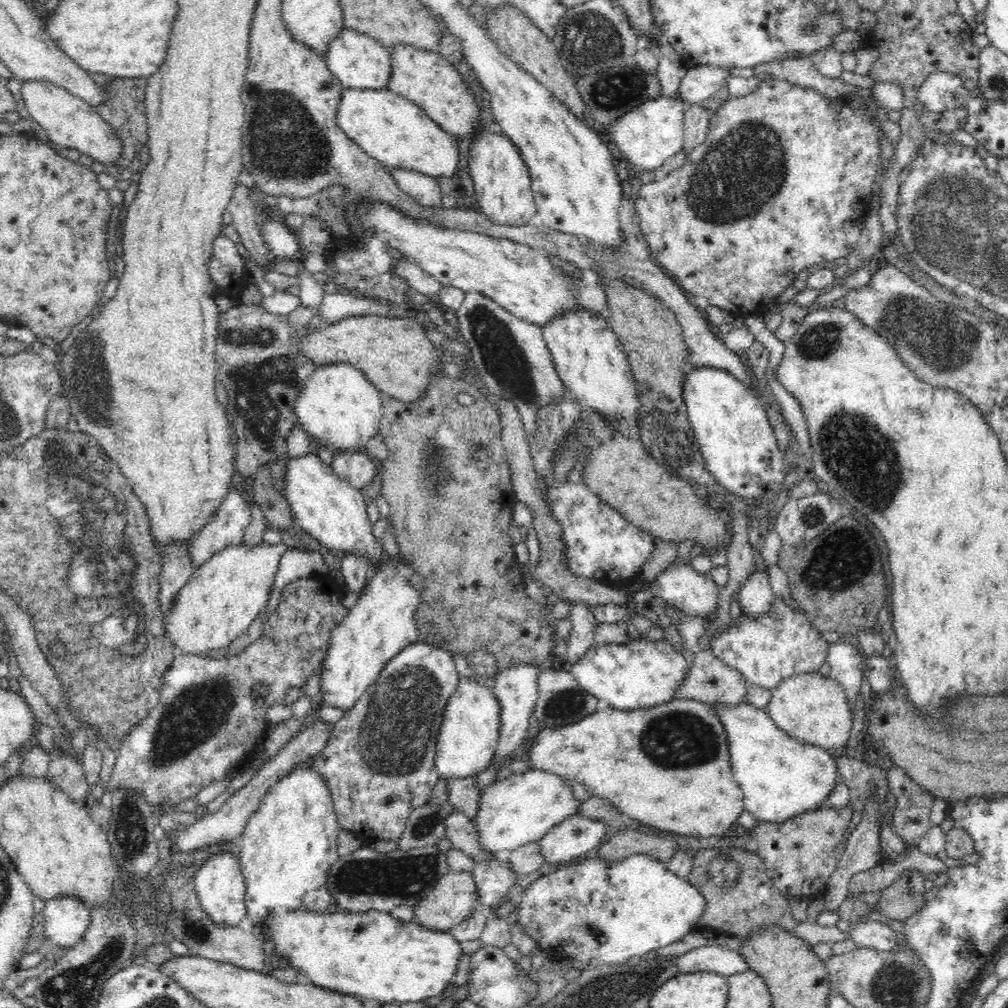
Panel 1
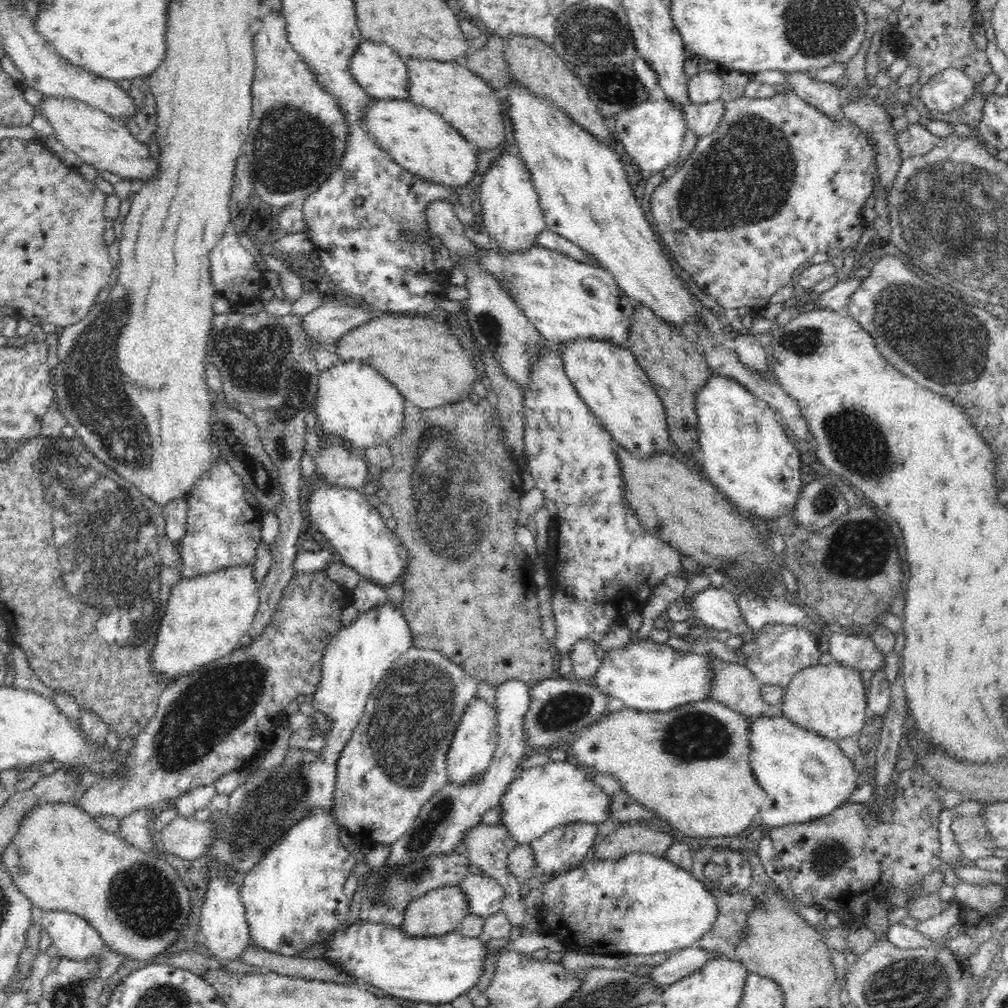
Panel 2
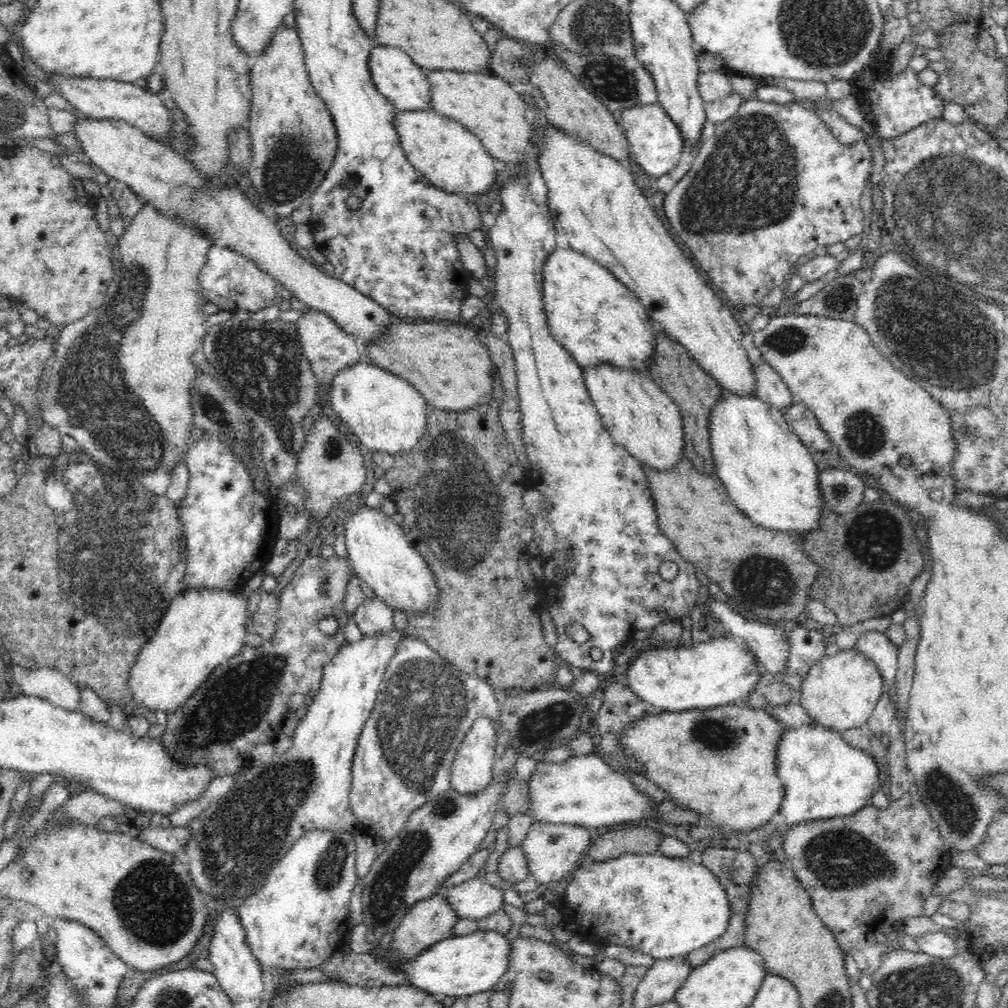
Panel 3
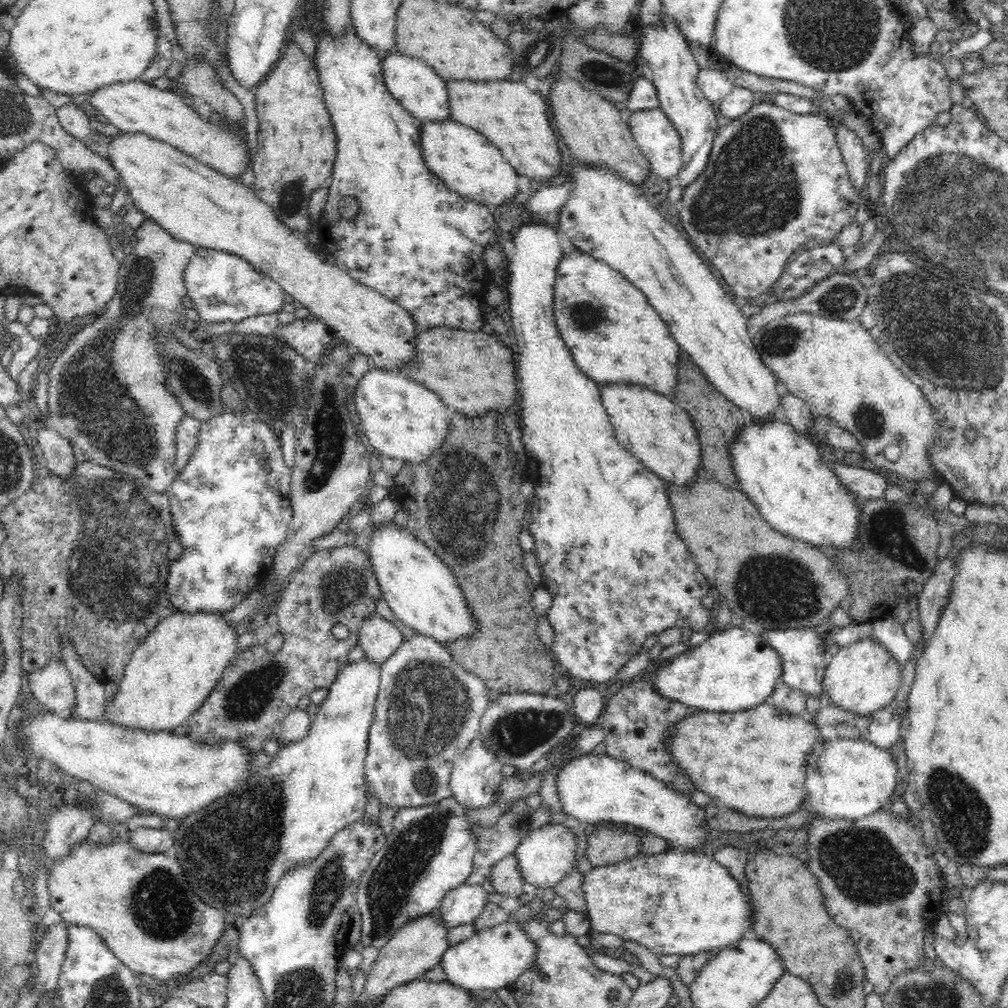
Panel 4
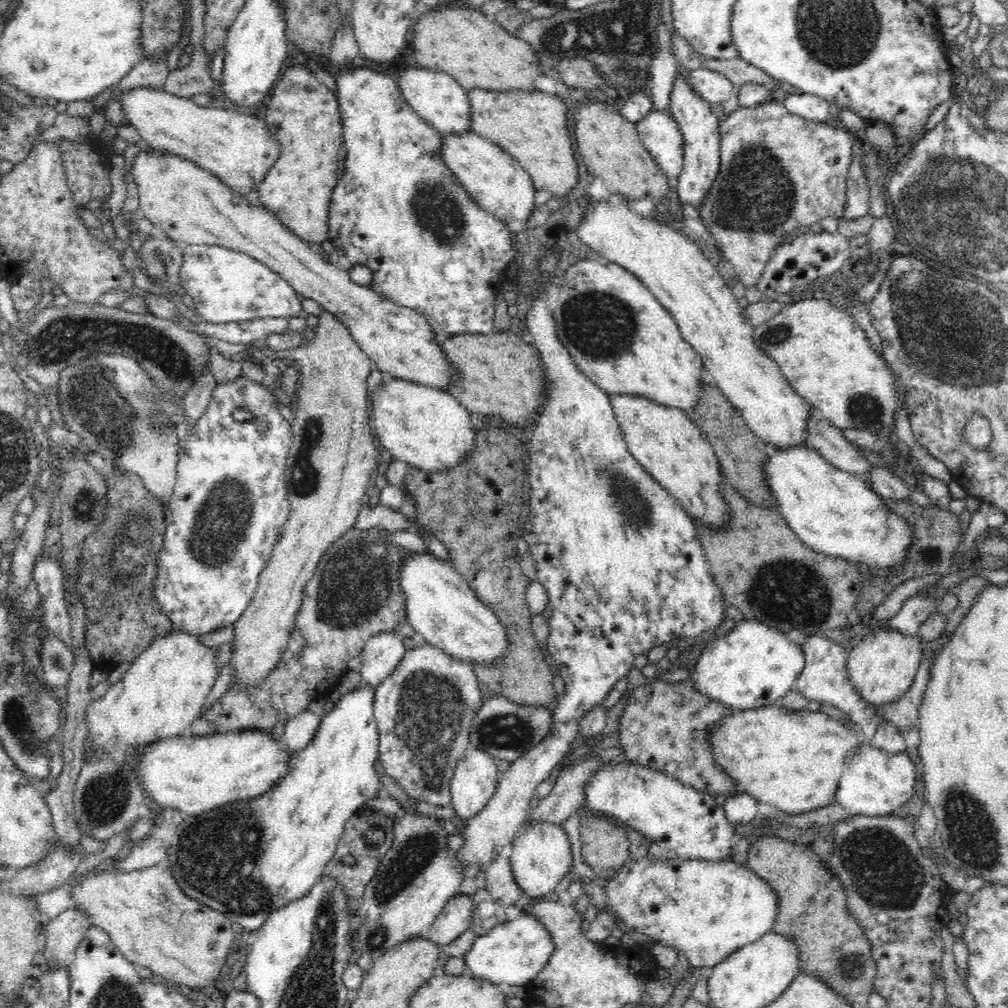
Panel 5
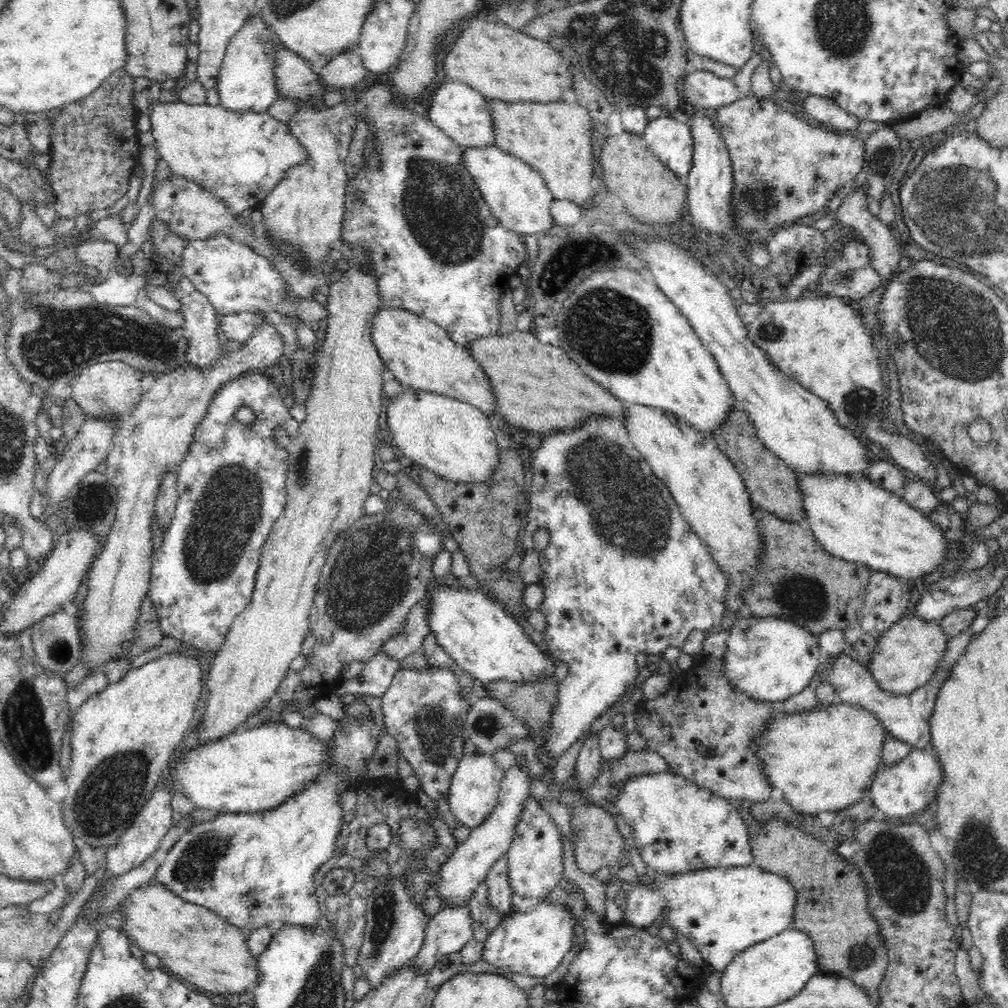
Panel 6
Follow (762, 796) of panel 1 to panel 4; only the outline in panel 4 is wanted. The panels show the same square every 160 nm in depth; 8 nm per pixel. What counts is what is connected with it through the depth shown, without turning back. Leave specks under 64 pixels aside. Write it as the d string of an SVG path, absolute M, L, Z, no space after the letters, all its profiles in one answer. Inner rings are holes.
M852 735L833 740L824 739L819 742L819 745L814 745L807 760L806 800L801 809L810 811L810 815L814 818L858 821L890 806L890 798L896 786L900 784L896 781L896 774L898 774L898 767L889 749L878 748L864 738Z

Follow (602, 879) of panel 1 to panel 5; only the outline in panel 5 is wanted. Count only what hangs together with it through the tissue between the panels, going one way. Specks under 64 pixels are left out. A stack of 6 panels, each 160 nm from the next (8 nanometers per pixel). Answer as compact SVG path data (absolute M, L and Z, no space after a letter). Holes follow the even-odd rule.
M647 855L640 860L629 859L607 881L608 884L603 886L607 904L598 907L598 916L591 923L590 930L585 934L586 938L593 943L601 942L608 938L621 922L627 930L644 934L654 943L664 944L675 951L682 950L689 959L689 973L706 966L712 968L729 957L737 948L770 933L778 918L778 897L769 884L746 865L739 866L730 860L669 860Z

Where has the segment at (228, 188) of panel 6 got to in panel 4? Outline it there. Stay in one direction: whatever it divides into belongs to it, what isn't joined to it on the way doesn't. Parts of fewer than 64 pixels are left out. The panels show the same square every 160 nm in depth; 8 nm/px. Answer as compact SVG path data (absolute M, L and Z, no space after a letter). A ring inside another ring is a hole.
M140 79L117 82L100 87L89 94L90 106L98 116L122 132L144 133L150 138L167 142L222 174L239 179L248 164L248 147L244 131L229 128L225 123L210 123L190 106L185 96L156 88ZM245 142L245 143L244 143Z

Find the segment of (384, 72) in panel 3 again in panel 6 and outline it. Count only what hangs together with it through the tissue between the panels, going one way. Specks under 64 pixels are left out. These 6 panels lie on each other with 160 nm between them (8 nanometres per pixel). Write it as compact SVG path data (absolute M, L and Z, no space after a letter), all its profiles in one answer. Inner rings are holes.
M447 78L446 82L432 91L428 112L428 118L463 148L495 145L493 120L488 108L488 100L466 83Z

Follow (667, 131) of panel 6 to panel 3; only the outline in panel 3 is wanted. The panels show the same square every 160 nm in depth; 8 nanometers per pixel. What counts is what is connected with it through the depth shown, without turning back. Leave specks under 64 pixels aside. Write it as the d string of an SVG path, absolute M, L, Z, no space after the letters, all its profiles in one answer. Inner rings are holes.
M656 104L637 105L617 113L619 125L630 145L631 165L642 166L646 174L658 176L674 170L680 160L684 137L670 115Z

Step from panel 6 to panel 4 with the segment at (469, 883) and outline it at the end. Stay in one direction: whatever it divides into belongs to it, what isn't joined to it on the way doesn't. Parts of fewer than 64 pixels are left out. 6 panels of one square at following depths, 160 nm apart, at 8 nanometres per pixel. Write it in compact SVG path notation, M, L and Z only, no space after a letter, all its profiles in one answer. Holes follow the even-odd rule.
M531 221L528 223L523 224L518 229L516 229L513 233L510 232L502 237L502 240L505 243L505 247L511 248L511 244L513 244L514 252L507 254L505 262L508 265L505 267L505 290L506 293L506 302L510 304L510 322L512 323L512 328L514 329L514 343L513 347L516 349L516 361L517 361L517 374L518 374L518 386L517 390L520 392L520 398L522 398L522 408L521 408L521 416L522 416L522 443L524 443L524 447L528 452L532 452L530 454L530 458L534 460L534 462L538 462L538 464L546 464L546 466L536 466L536 472L538 472L538 478L540 480L546 480L546 482L552 482L552 484L536 484L533 486L535 488L534 496L532 498L531 503L531 510L532 510L532 521L529 525L529 531L534 537L535 540L535 547L533 549L533 553L538 557L538 563L542 567L543 577L544 577L544 588L548 591L553 598L552 606L550 610L547 612L548 620L552 627L554 627L554 644L552 646L552 650L560 662L563 669L568 670L567 674L570 676L574 676L574 678L580 678L580 680L588 680L588 682L608 682L612 680L618 671L627 663L630 656L634 656L641 648L642 644L646 640L647 636L651 634L659 635L661 632L664 632L667 628L678 627L678 628L691 628L694 632L702 632L708 631L712 625L714 618L710 615L710 611L707 611L706 608L702 605L702 598L708 595L708 591L711 589L710 582L707 581L705 574L702 574L700 570L698 570L698 566L696 566L696 562L690 558L690 554L688 554L688 550L686 550L686 544L678 538L678 534L676 534L676 530L674 530L674 510L670 508L670 502L668 502L668 498L666 498L666 486L667 483L662 480L658 475L650 472L650 469L647 469L632 453L626 451L621 445L620 442L616 439L615 432L613 426L611 425L610 415L606 412L604 405L602 404L602 399L600 396L600 385L596 383L594 380L591 380L586 374L582 373L582 370L578 369L575 360L573 359L573 354L571 351L566 347L564 340L560 337L558 333L557 324L555 322L554 317L554 310L553 310L553 302L554 302L554 283L558 268L558 263L560 262L562 254L562 246L558 241L558 236L556 235L557 230L554 227L542 223L536 223L536 221Z

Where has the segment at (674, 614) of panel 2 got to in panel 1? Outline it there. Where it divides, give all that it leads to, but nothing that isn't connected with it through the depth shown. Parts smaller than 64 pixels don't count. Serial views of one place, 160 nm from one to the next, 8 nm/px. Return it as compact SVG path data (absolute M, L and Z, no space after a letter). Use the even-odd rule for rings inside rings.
M670 563L665 570L658 574L652 586L645 583L638 592L631 596L634 604L637 602L640 607L644 607L646 602L656 596L659 600L665 601L688 615L700 615L704 618L716 616L718 614L717 600L721 588L708 575L702 575L693 569L692 565L681 563Z

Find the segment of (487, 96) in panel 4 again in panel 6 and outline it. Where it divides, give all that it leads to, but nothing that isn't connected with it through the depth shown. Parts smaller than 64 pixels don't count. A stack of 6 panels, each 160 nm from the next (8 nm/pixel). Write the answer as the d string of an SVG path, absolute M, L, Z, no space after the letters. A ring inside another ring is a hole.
M488 99L488 108L493 120L495 145L503 151L507 151L508 154L523 160L540 173L553 198L570 200L570 202L575 202L586 210L586 202L590 204L596 194L590 185L590 180L594 178L597 162L592 153L592 143L599 136L601 130L592 127L592 118L584 112L584 108L580 108L579 105L572 106L563 100L544 104L542 102L508 103L490 99Z

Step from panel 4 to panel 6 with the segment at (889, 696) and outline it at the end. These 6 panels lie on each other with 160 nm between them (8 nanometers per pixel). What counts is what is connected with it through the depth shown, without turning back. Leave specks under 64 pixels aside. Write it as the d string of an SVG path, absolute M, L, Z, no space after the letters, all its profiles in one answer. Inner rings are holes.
M915 616L904 617L878 637L867 670L873 674L882 690L890 694L908 694L924 686L937 672L949 640L950 637L938 621L928 622Z

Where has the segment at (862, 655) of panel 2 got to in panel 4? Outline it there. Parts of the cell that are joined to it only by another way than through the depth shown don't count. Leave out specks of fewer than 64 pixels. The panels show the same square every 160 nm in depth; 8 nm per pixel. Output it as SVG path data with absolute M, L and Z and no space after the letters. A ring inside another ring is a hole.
M893 614L874 620L871 638L878 644L885 646L892 658L895 658L902 669L908 658L914 652L914 643L908 640L903 624L896 623Z

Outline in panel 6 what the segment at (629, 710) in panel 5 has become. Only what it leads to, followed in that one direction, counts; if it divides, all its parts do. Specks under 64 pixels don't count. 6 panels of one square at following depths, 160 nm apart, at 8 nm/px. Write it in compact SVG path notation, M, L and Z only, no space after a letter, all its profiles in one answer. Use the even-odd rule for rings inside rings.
M704 660L688 672L680 672L663 694L653 699L643 699L635 710L635 729L646 740L646 748L657 752L668 763L669 771L686 781L708 789L710 793L724 799L742 799L748 804L765 802L772 796L774 787L763 775L763 764L757 756L757 738L774 714L774 702L760 702L748 698L736 690L723 675L720 662L712 664Z

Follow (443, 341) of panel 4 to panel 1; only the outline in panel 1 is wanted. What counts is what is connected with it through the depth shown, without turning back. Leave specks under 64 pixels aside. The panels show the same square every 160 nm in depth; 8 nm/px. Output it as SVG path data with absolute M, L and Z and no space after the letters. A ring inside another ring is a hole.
M377 315L352 316L322 327L302 336L298 349L316 367L345 363L362 371L366 379L384 396L411 403L425 392L436 374L443 375L444 362L440 349L426 335L425 327L416 319L383 318Z

